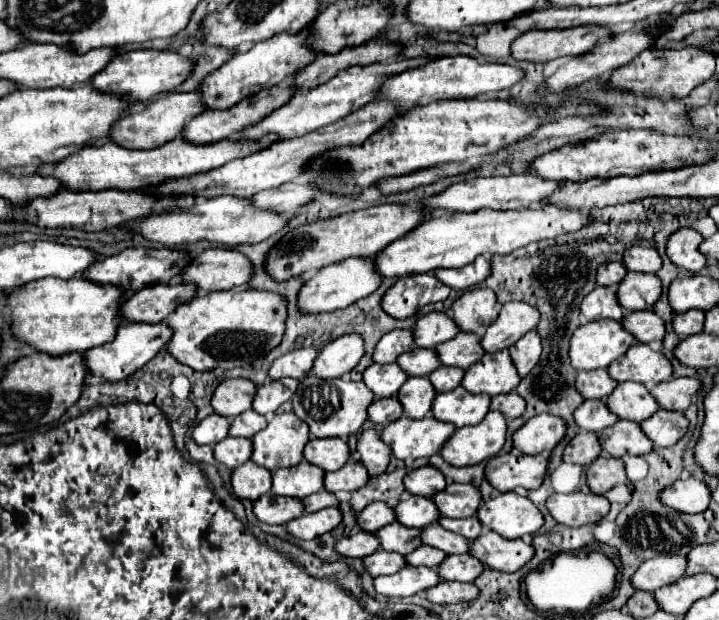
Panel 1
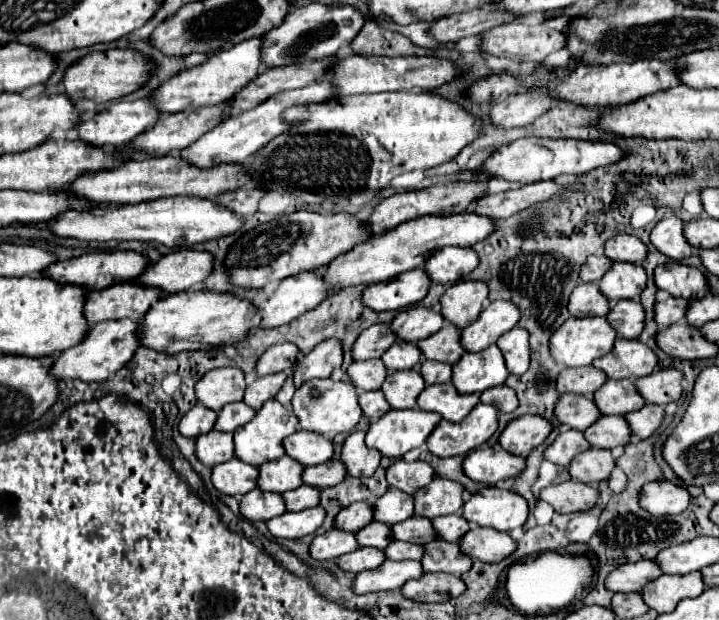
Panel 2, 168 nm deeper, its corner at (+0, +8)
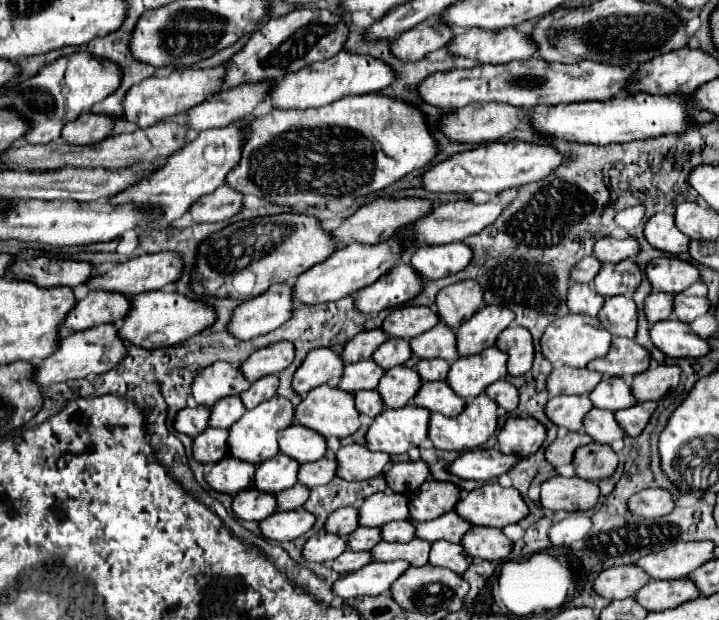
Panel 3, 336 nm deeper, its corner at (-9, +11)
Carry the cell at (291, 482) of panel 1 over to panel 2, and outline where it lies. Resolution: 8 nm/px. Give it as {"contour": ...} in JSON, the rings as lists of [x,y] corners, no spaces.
{"contour":[[[283,455],[277,461],[263,463],[259,467],[259,481],[257,487],[261,491],[271,491],[271,493],[285,493],[293,491],[303,485],[303,465],[287,455]]]}

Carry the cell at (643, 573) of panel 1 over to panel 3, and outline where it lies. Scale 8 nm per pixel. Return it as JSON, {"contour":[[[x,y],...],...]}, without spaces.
{"contour":[[[616,566],[616,568],[608,568],[602,570],[594,584],[592,590],[608,600],[622,600],[622,598],[630,598],[636,596],[636,592],[648,582],[648,576],[644,576],[644,572],[640,572],[640,568],[636,566]]]}

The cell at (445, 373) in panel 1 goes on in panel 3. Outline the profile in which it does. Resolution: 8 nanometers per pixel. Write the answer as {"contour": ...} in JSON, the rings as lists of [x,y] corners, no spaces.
{"contour":[[[440,358],[418,360],[418,364],[416,364],[416,372],[422,380],[446,380],[448,368],[450,368],[450,364]]]}

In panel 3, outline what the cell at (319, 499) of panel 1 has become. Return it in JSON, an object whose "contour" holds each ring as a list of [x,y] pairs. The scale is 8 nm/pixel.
{"contour":[[[294,484],[292,488],[278,492],[276,494],[276,504],[278,510],[296,510],[304,504],[304,500],[308,500],[308,488],[304,488],[302,484]]]}

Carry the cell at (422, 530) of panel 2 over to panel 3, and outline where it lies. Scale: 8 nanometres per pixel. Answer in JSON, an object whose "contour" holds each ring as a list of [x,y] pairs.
{"contour":[[[388,522],[382,526],[382,540],[386,542],[408,542],[414,538],[410,522]]]}

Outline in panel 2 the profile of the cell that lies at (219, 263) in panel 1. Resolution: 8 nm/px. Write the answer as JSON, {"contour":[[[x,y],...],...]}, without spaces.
{"contour":[[[179,249],[153,261],[137,283],[159,287],[163,293],[187,291],[195,283],[203,283],[213,273],[215,257],[209,251]]]}

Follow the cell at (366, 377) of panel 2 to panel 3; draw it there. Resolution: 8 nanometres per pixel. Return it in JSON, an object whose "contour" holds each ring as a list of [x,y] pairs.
{"contour":[[[362,360],[356,364],[346,364],[344,374],[336,388],[354,392],[354,390],[374,390],[380,378],[384,376],[384,370],[374,364],[374,360]]]}

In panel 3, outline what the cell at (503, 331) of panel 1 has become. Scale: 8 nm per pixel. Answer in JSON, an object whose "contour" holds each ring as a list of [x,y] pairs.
{"contour":[[[482,306],[456,330],[458,356],[472,356],[492,346],[498,334],[512,322],[512,312],[504,306]]]}

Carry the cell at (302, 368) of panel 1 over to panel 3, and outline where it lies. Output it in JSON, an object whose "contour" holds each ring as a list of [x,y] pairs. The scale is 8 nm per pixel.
{"contour":[[[276,342],[276,344],[270,344],[266,348],[260,348],[260,350],[252,352],[244,360],[244,364],[240,366],[240,372],[252,384],[252,382],[260,380],[262,376],[278,374],[284,368],[288,368],[288,364],[292,362],[292,356],[294,356],[292,344]]]}

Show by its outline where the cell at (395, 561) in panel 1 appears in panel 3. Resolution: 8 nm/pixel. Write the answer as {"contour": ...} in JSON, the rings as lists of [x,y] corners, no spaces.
{"contour":[[[346,550],[346,552],[342,552],[332,562],[332,570],[338,572],[338,574],[348,574],[348,572],[354,572],[354,570],[362,568],[368,562],[372,562],[372,558],[370,558],[368,552],[352,552],[352,550]]]}

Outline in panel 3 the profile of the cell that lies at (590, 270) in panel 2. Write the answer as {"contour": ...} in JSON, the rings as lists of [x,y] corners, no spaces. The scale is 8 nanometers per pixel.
{"contour":[[[594,256],[582,258],[582,260],[570,270],[570,282],[584,282],[584,284],[592,282],[594,276],[596,276],[596,272],[600,270],[600,266],[602,266],[602,264],[600,264]]]}

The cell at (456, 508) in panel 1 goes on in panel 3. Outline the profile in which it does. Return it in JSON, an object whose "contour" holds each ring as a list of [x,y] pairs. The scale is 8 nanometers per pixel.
{"contour":[[[428,478],[416,492],[408,496],[410,518],[416,522],[434,520],[450,510],[460,500],[460,490],[452,482],[436,482]]]}

